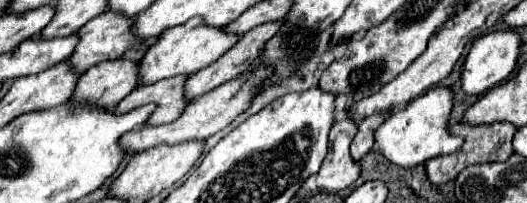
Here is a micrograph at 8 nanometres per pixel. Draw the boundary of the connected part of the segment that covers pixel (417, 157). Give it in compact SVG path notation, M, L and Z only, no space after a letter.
M432 87L424 95L416 97L414 101L408 103L408 109L392 113L378 129L374 135L376 151L380 155L404 169L416 167L420 163L426 163L428 159L440 157L440 155L450 155L462 145L462 137L454 137L448 133L448 117L452 111L452 91L444 87Z

